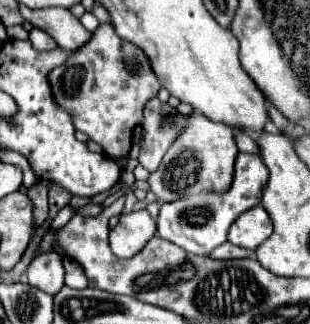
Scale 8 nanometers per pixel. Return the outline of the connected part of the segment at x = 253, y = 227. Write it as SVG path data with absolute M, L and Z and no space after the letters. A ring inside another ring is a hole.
M256 206L234 220L228 240L240 248L256 250L270 234L272 234L272 220L262 206Z

